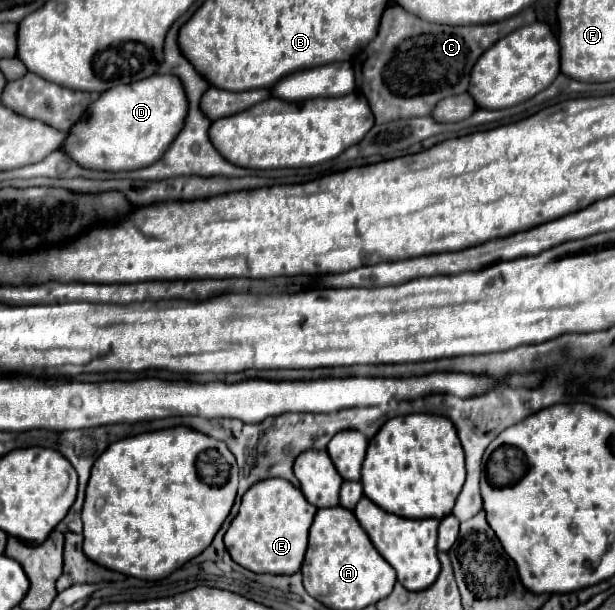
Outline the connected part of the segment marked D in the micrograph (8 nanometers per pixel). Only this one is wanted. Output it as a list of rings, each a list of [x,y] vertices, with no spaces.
[[[153,75],[101,93],[87,123],[71,129],[63,151],[79,165],[101,171],[131,171],[155,163],[177,139],[187,115],[187,95],[175,75]]]

